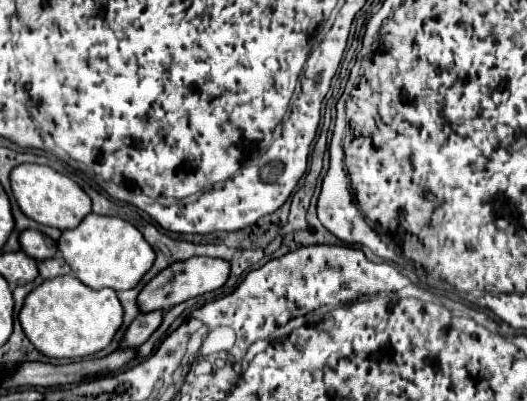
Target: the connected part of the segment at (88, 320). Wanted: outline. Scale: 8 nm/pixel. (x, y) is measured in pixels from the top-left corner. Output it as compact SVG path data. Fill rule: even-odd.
M74 275L44 281L26 297L20 311L20 323L26 337L30 337L40 353L56 359L78 359L106 349L122 327L122 317L124 309L116 291L94 291Z

